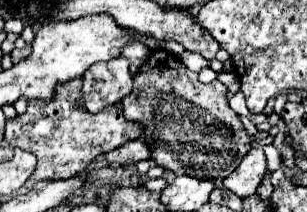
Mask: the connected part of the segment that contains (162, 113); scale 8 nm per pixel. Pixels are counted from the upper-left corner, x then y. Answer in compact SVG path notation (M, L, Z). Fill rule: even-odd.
M153 49L149 59L139 67L135 75L135 89L131 95L121 99L123 115L143 127L143 143L149 143L153 151L151 159L173 173L197 177L197 179L211 179L213 183L221 183L241 161L241 157L251 149L251 135L243 129L239 115L227 103L227 89L217 79L203 85L197 79L197 73L187 69L173 53L165 49Z

